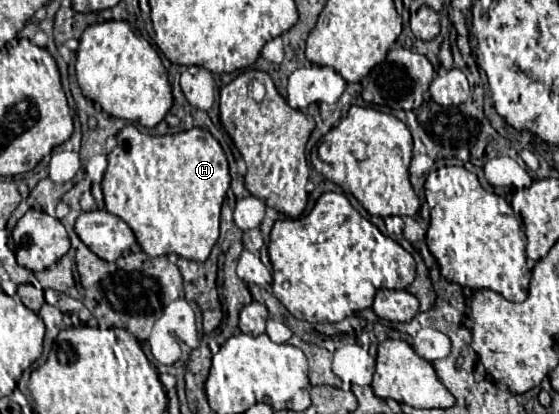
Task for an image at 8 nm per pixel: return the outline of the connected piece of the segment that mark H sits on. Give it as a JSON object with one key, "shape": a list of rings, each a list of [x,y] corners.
{"shape":[[[127,125],[119,131],[117,135],[117,145],[115,149],[109,153],[109,165],[107,165],[107,171],[105,171],[105,177],[103,177],[103,195],[105,195],[105,209],[109,213],[115,213],[119,215],[135,233],[135,239],[137,243],[141,245],[141,249],[151,255],[151,257],[159,257],[159,255],[167,255],[167,253],[177,253],[179,257],[185,257],[185,259],[191,259],[191,261],[205,261],[217,241],[217,237],[220,235],[220,218],[221,218],[221,205],[225,201],[225,195],[227,195],[227,189],[231,184],[231,176],[229,173],[229,165],[221,145],[217,143],[217,139],[213,139],[213,135],[207,131],[207,129],[199,129],[199,127],[193,127],[189,131],[181,131],[181,133],[175,133],[175,135],[145,135],[141,133],[135,125]]]}

